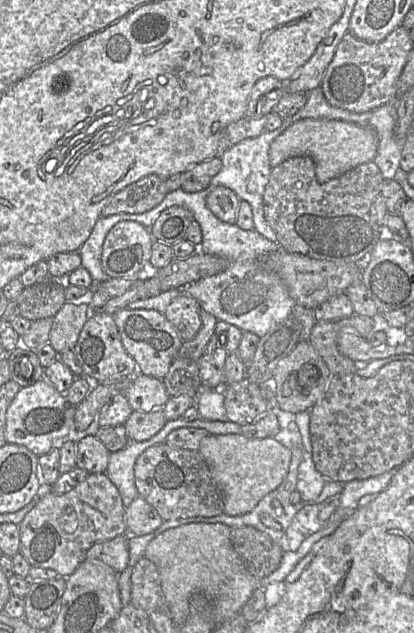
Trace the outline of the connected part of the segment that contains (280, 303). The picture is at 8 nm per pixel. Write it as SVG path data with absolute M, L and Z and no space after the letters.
M182 188L169 192L160 203L160 209L150 218L151 222L155 223L160 214L171 206L181 206L193 214L194 220L198 222L202 231L202 243L197 251L224 258L228 262L227 268L216 275L193 282L184 288L171 289L154 297L130 303L127 309L147 309L157 310L164 314L168 305L179 295L185 295L194 298L201 308L212 314L217 320L230 323L237 326L243 332L251 332L259 337L266 335L272 328L279 323L285 321L292 315L295 306L294 301L289 295L287 287L275 273L270 273L264 270L259 265L259 259L269 252L276 251L281 246L278 242L272 242L254 230L243 230L236 224L228 224L218 219L207 207L206 204L207 190L202 190L195 193L187 193Z

